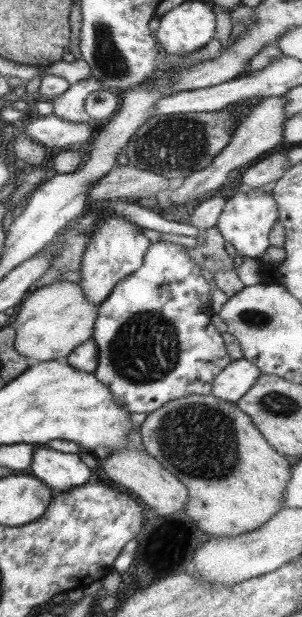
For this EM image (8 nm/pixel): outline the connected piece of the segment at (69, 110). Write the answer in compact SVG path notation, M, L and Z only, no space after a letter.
M83 79L71 85L67 91L51 99L53 114L67 122L93 124L93 120L86 113L84 104L89 93L103 89L103 84L95 79Z

